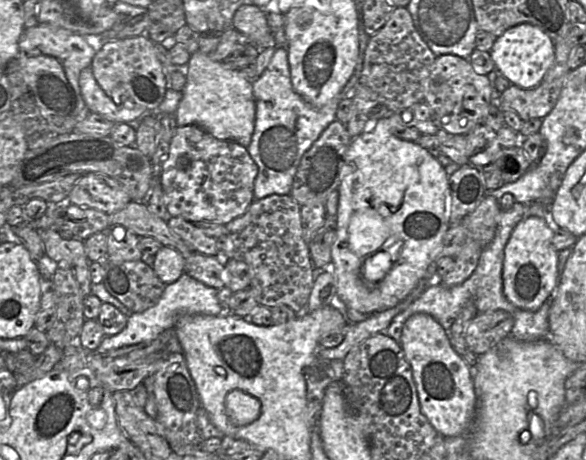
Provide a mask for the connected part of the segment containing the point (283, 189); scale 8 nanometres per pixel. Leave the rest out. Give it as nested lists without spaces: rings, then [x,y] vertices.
[[[277,47],[264,72],[252,81],[255,99],[255,126],[251,142],[246,148],[258,167],[254,181],[254,201],[270,195],[290,195],[293,181],[304,153],[336,119],[339,102],[352,96],[358,84],[363,62],[358,54],[355,71],[341,93],[322,107],[308,103],[292,86],[287,50]]]

